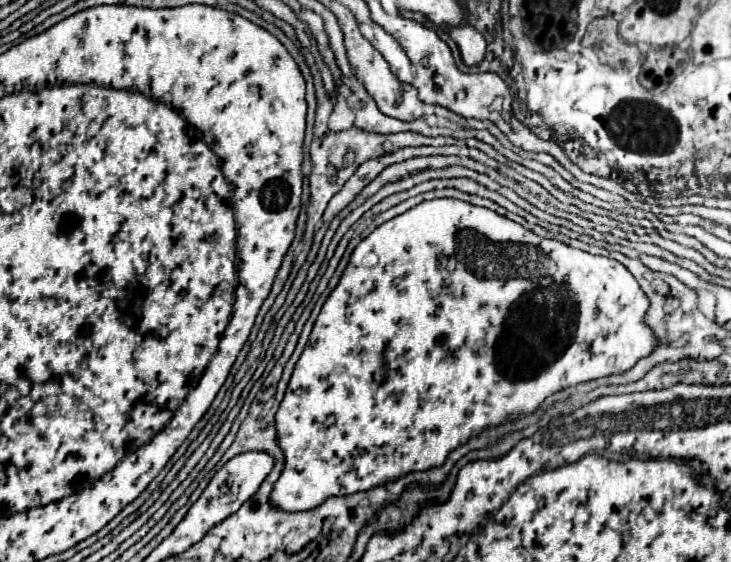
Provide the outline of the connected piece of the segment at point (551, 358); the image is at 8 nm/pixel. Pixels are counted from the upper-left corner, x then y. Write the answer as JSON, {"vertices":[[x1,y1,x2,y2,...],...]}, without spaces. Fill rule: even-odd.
{"vertices":[[460,199,422,201,406,213,382,223,360,241,360,245,352,251,348,267,344,269,336,289,326,299,314,323,308,345,292,371,290,385,276,413,276,437,280,449,284,451,288,473,284,465,284,471,270,493,272,507,282,511,308,511,322,505,328,497,344,497,350,493,368,491,396,481,406,473,440,467,448,453,460,447,460,443,480,435,486,427,498,427,508,419,534,413,548,395,578,383,632,369,642,357,650,355,658,347,658,337,646,325,648,307,650,301,640,289,638,281,622,263,614,259,590,255,586,251,572,249,566,243,538,237,536,233,498,215,492,209,476,207],[368,253,374,253,378,259,378,263,372,267,368,267]]}

